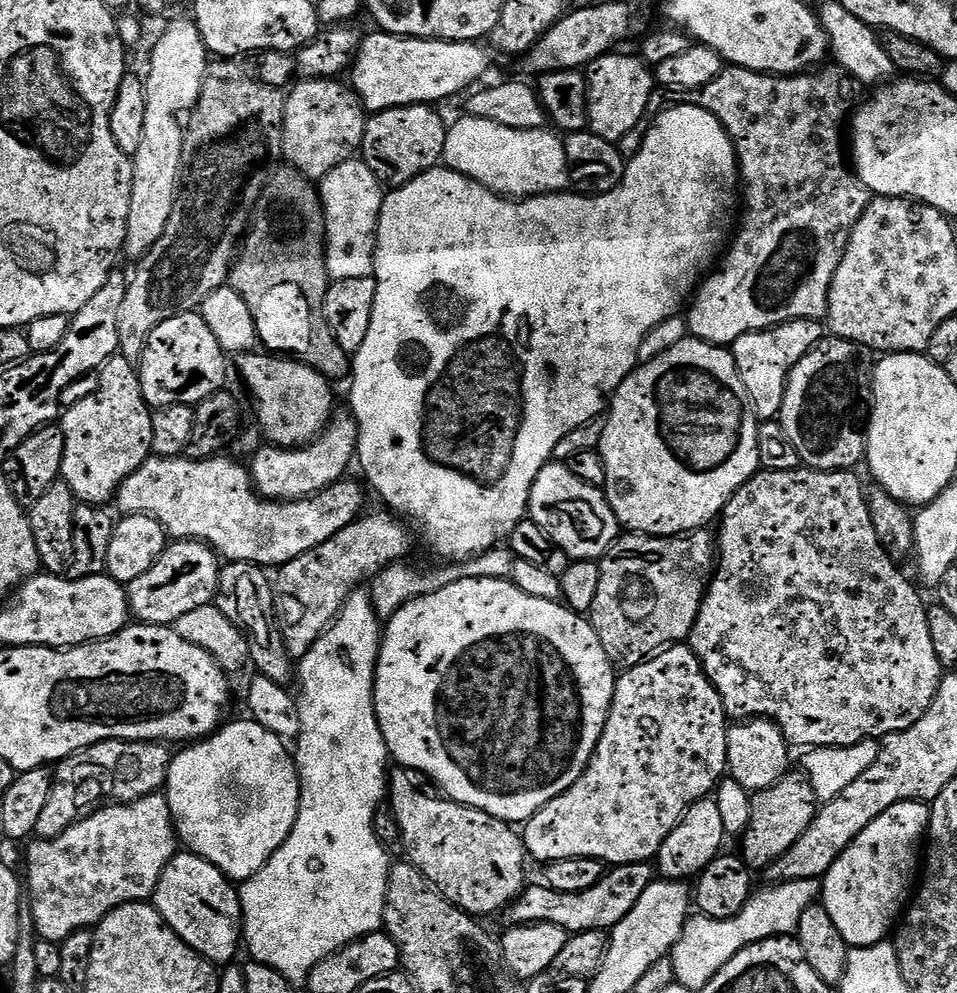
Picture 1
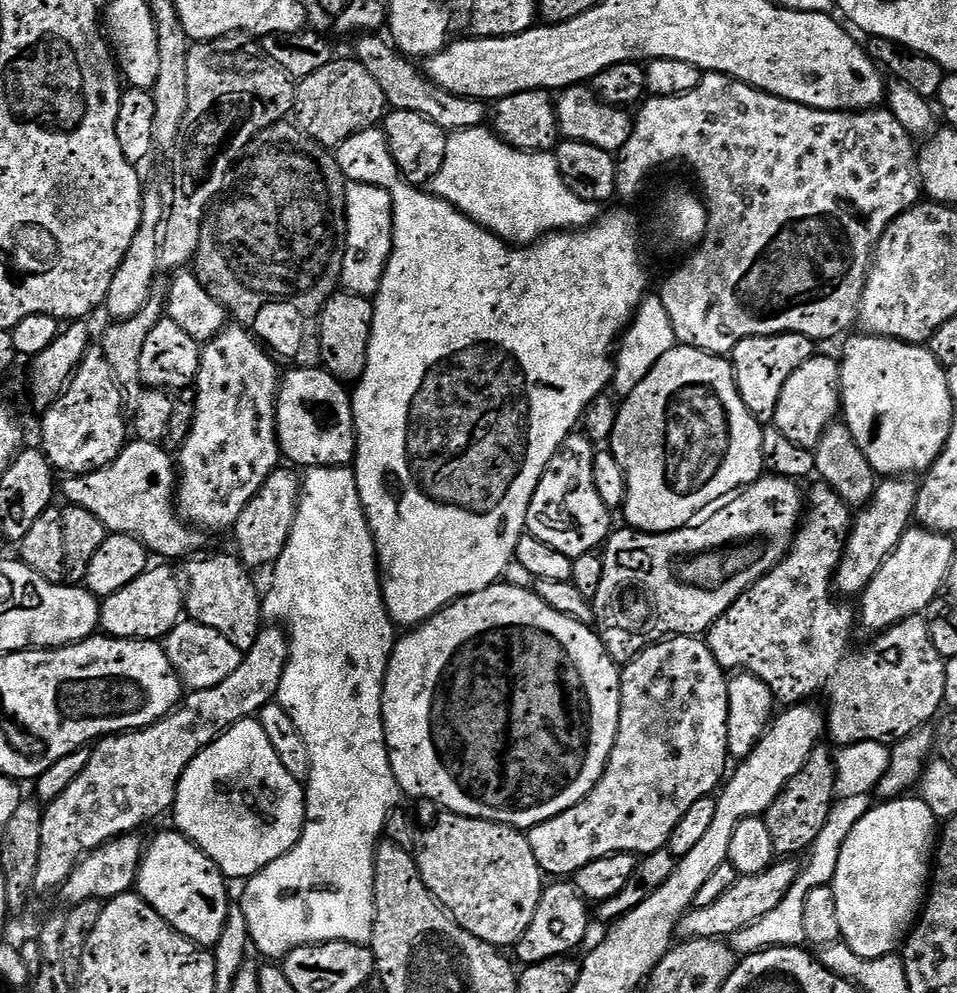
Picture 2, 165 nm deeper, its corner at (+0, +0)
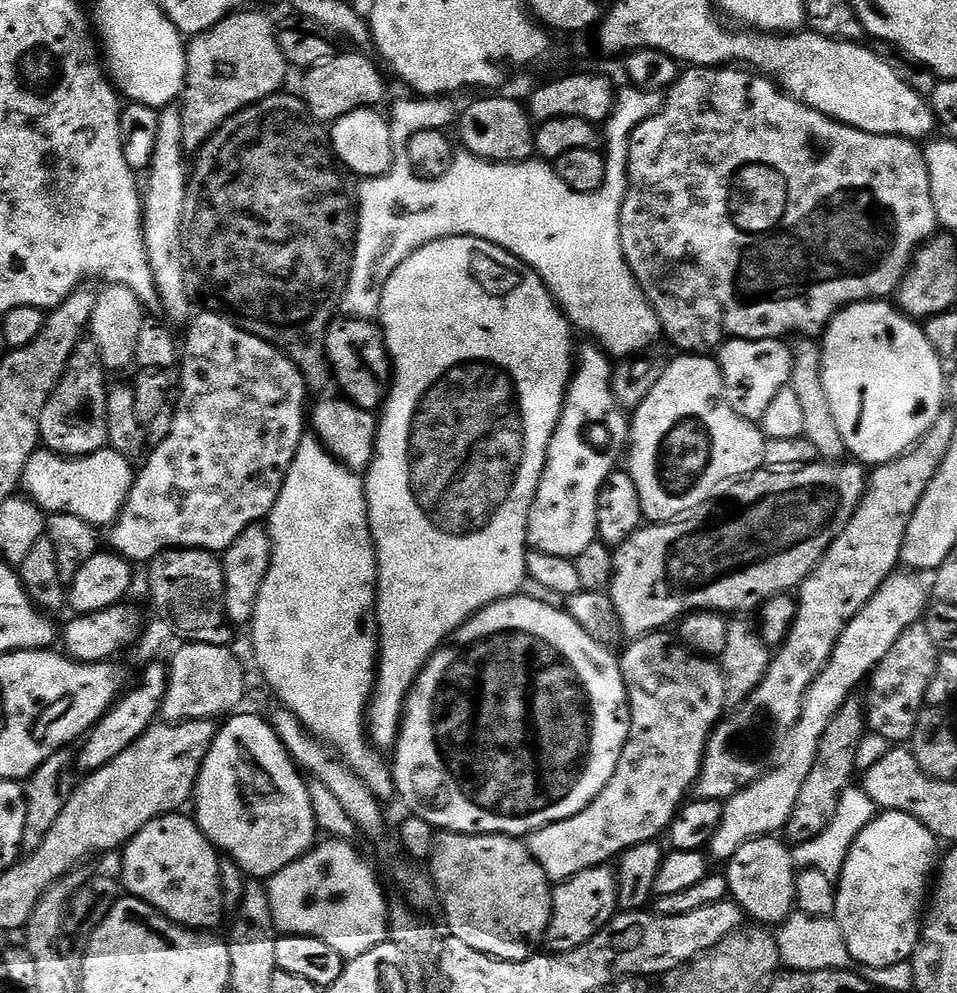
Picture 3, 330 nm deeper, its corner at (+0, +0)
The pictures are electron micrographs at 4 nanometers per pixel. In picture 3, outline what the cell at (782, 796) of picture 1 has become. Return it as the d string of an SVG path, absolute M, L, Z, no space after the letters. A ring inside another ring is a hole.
M856 694L848 697L842 710L830 718L830 726L826 726L826 734L822 734L822 742L818 742L814 766L810 766L810 774L798 794L798 802L794 802L794 810L790 810L790 818L782 829L789 845L810 842L830 826L842 794L853 783L852 775L857 775L858 746L866 735L866 704L858 697Z

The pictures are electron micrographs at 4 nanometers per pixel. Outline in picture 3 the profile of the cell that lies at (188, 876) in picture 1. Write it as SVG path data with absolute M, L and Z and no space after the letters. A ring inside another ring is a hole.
M184 815L160 816L124 845L122 884L137 900L146 901L176 924L193 930L212 930L226 913L220 889L221 857L195 819Z

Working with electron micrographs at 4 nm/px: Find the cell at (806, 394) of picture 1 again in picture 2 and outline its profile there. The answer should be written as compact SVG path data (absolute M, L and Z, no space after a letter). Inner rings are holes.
M814 354L782 386L782 395L778 397L778 406L774 417L774 427L782 430L790 442L803 448L815 449L822 434L830 425L837 423L841 415L840 402L840 365L828 356Z

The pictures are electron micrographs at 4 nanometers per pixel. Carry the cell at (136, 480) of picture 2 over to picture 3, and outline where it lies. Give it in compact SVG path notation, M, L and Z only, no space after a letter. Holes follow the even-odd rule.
M110 447L89 456L71 458L59 456L57 452L37 450L30 462L26 462L22 488L28 499L45 513L65 512L97 526L111 526L120 517L135 481L133 461Z

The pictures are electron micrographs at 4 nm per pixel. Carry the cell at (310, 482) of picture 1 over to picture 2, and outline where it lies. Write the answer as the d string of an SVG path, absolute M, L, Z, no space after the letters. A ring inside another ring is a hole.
M281 466L272 472L258 494L250 498L246 510L238 518L234 526L236 532L236 548L240 560L245 568L257 570L256 568L267 569L275 565L276 559L282 554L286 542L290 538L290 530L294 526L296 517L296 506L300 502L300 490L302 480L299 475L295 476L293 469L288 466Z

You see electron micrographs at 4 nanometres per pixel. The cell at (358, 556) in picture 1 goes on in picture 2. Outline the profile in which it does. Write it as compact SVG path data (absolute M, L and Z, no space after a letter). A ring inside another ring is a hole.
M280 626L261 627L255 640L247 645L238 670L234 670L230 678L218 682L218 686L213 688L189 691L179 707L157 724L103 737L91 749L92 757L90 762L86 762L86 770L82 770L82 774L78 774L78 778L74 778L74 782L70 782L70 786L66 786L66 790L62 790L62 794L58 794L58 798L44 808L42 850L38 853L38 874L34 874L35 891L55 893L89 852L120 836L135 833L140 830L136 828L142 827L147 820L158 819L163 812L171 813L176 803L178 782L186 766L190 766L196 755L215 742L226 729L232 728L239 720L253 719L267 704L277 699L287 661L287 631Z

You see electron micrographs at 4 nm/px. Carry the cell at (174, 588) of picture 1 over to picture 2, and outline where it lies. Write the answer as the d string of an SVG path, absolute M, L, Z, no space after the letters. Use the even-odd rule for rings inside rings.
M149 567L130 586L122 586L118 594L103 597L100 605L100 628L117 640L163 641L175 624L180 623L186 608L186 588L168 568Z

